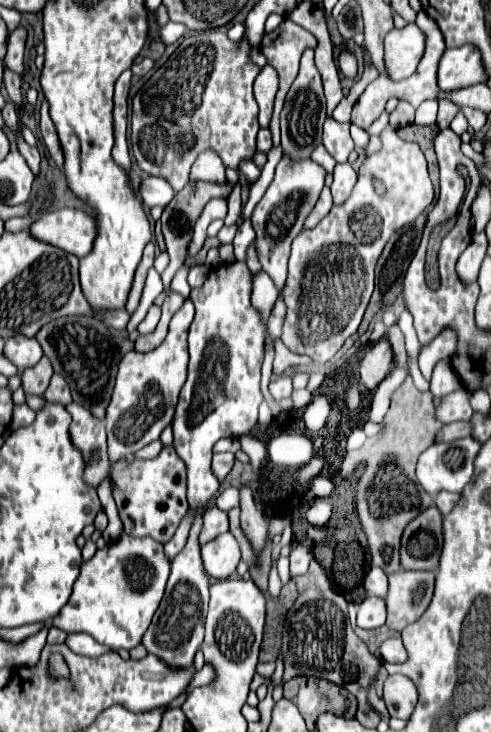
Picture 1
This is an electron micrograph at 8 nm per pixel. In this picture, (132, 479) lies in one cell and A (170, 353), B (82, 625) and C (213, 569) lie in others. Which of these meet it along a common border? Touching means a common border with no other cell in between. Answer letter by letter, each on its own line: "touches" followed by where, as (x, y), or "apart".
A: touches (123, 457)
B: touches (143, 537)
C: apart

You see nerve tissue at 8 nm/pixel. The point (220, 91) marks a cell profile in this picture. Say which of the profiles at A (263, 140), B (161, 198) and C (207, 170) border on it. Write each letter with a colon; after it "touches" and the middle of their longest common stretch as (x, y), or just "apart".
A: touches (256, 139)
B: touches (164, 180)
C: touches (200, 153)

